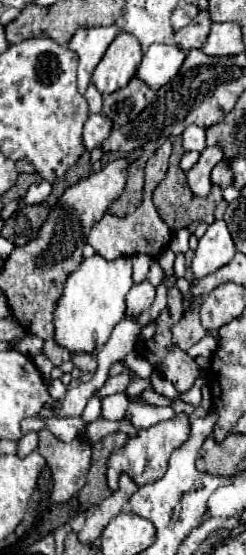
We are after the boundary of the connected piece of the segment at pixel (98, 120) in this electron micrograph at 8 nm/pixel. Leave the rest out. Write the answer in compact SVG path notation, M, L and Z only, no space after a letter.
M90 114L86 124L84 124L84 134L82 134L82 144L86 152L92 152L94 146L98 146L108 134L112 132L112 122L100 114Z

